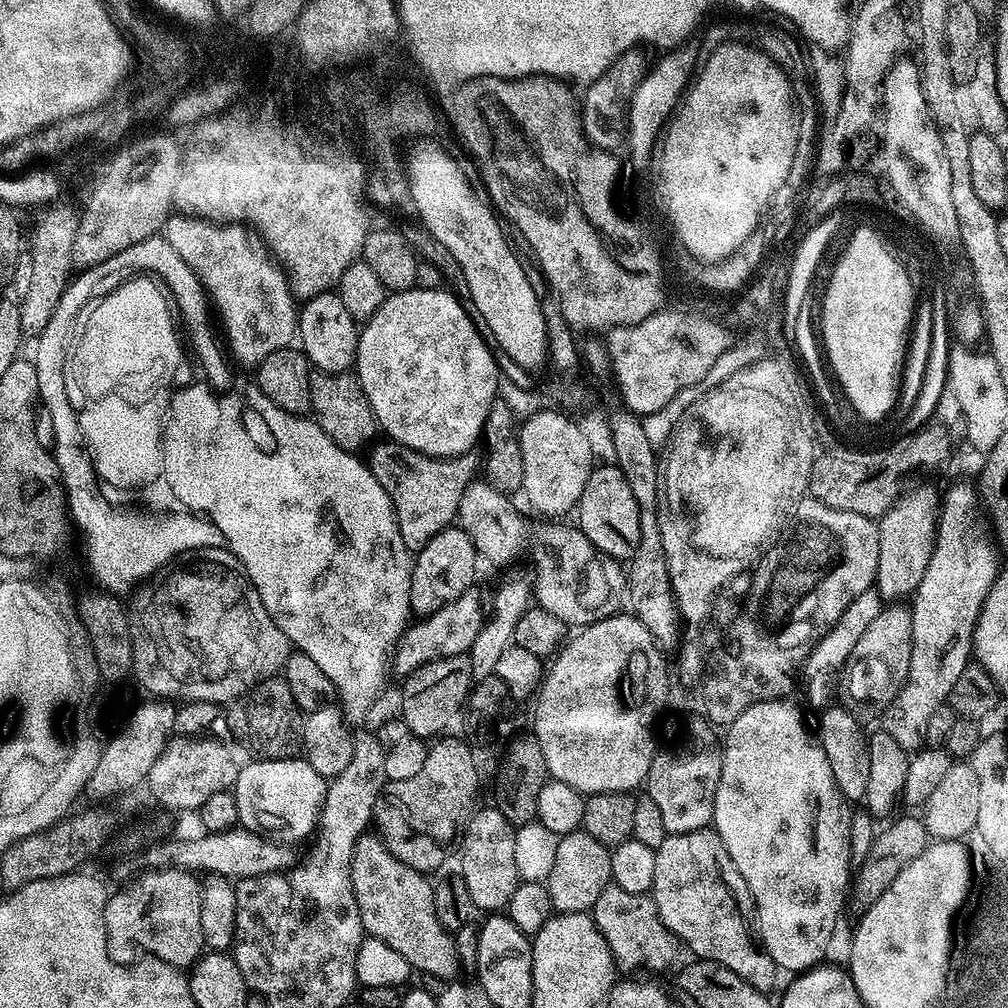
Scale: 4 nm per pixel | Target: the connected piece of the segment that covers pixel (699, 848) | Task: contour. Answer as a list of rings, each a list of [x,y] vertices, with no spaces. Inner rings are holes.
[[[715,827],[693,832],[674,832],[655,848],[654,882],[651,898],[656,903],[662,922],[701,960],[713,960],[726,970],[734,970],[738,978],[750,982],[759,992],[771,993],[778,969],[770,954],[758,943],[754,927],[752,895],[738,874],[738,866],[730,862],[722,836]]]

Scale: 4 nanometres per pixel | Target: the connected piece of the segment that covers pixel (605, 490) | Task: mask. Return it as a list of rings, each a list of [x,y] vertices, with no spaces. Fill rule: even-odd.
[[[608,462],[605,468],[593,467],[590,478],[586,482],[586,490],[582,490],[582,498],[578,505],[579,512],[578,527],[586,534],[586,538],[590,538],[590,542],[599,550],[601,556],[607,556],[617,562],[631,560],[639,544],[639,506],[634,500],[629,483],[623,477],[622,470],[617,468],[615,463]]]

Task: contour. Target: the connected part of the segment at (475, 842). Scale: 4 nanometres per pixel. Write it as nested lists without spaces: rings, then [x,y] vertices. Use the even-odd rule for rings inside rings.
[[[489,806],[485,812],[475,816],[476,813],[467,821],[458,844],[458,852],[460,848],[458,875],[466,882],[470,898],[474,898],[474,906],[481,913],[496,914],[507,909],[514,890],[522,883],[518,866],[514,863],[516,828],[495,806]]]

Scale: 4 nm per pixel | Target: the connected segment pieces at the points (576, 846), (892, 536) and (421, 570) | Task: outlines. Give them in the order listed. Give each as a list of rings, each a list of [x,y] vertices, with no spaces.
[[[583,830],[560,837],[554,867],[550,870],[546,883],[550,902],[557,913],[588,912],[594,902],[598,902],[598,894],[602,894],[602,890],[606,890],[606,886],[612,883],[610,849],[598,842],[598,838],[590,838],[590,834]]]
[[[924,490],[914,493],[910,492],[902,496],[899,503],[879,519],[877,525],[879,552],[874,588],[879,593],[881,601],[888,604],[903,601],[900,599],[904,596],[915,595],[932,553],[938,498]]]
[[[449,526],[434,534],[430,542],[420,552],[415,553],[412,561],[412,577],[410,578],[410,606],[417,617],[423,618],[442,610],[450,602],[462,598],[462,594],[473,591],[476,580],[476,560],[478,553],[470,534],[466,534],[459,526]]]

